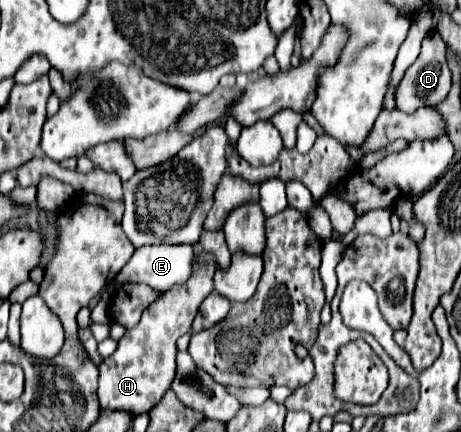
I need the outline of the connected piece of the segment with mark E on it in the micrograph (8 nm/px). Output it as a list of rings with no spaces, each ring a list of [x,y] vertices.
[[[176,244],[176,246],[142,246],[140,250],[136,250],[132,254],[132,258],[128,260],[128,264],[118,272],[116,276],[116,284],[124,286],[128,282],[132,284],[148,284],[150,288],[158,290],[158,292],[166,292],[176,284],[186,284],[194,272],[194,264],[196,264],[196,252],[192,244]]]

